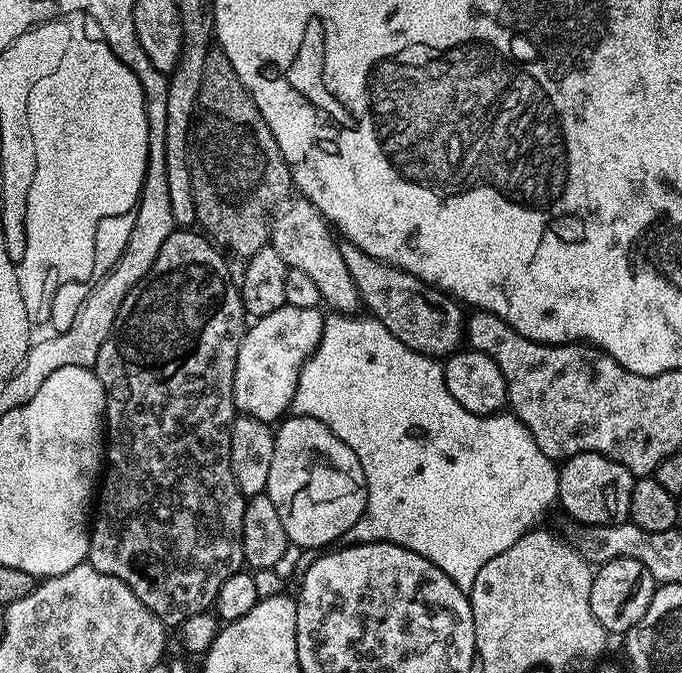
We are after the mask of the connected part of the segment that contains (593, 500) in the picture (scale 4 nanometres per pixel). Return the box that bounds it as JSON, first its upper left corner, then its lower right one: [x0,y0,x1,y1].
[558,452,634,524]

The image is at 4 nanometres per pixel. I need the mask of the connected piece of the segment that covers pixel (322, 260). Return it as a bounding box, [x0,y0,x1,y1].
[271,200,360,314]

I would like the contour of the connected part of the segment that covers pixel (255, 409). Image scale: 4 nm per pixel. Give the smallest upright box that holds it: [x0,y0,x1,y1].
[232,304,326,422]

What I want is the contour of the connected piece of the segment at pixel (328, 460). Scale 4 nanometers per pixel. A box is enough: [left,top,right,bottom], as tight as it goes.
[266,414,368,549]

